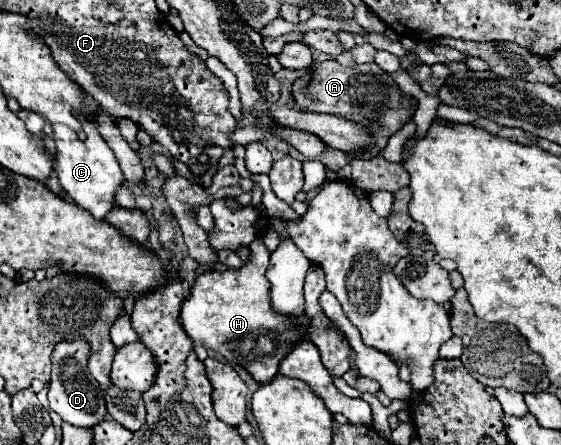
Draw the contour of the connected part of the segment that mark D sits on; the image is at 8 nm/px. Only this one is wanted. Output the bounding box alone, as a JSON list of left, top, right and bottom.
[49,339,107,427]

